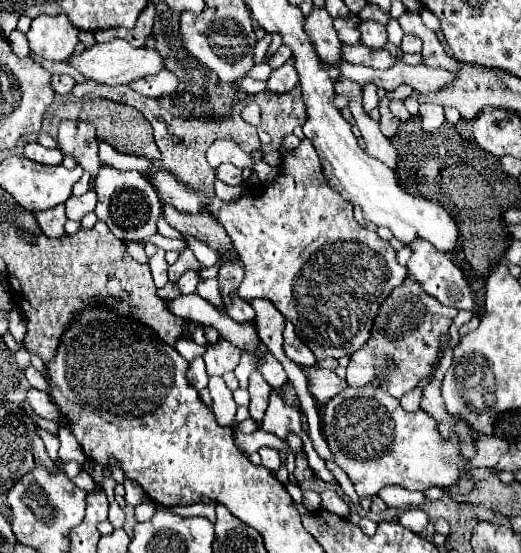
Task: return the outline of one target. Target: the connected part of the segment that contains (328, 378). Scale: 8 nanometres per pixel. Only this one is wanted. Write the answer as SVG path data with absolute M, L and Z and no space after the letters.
M306 366L302 370L308 378L312 396L320 402L328 402L330 398L334 398L334 394L340 394L342 390L348 388L346 380L336 376L336 372L332 370L316 370L316 366Z

